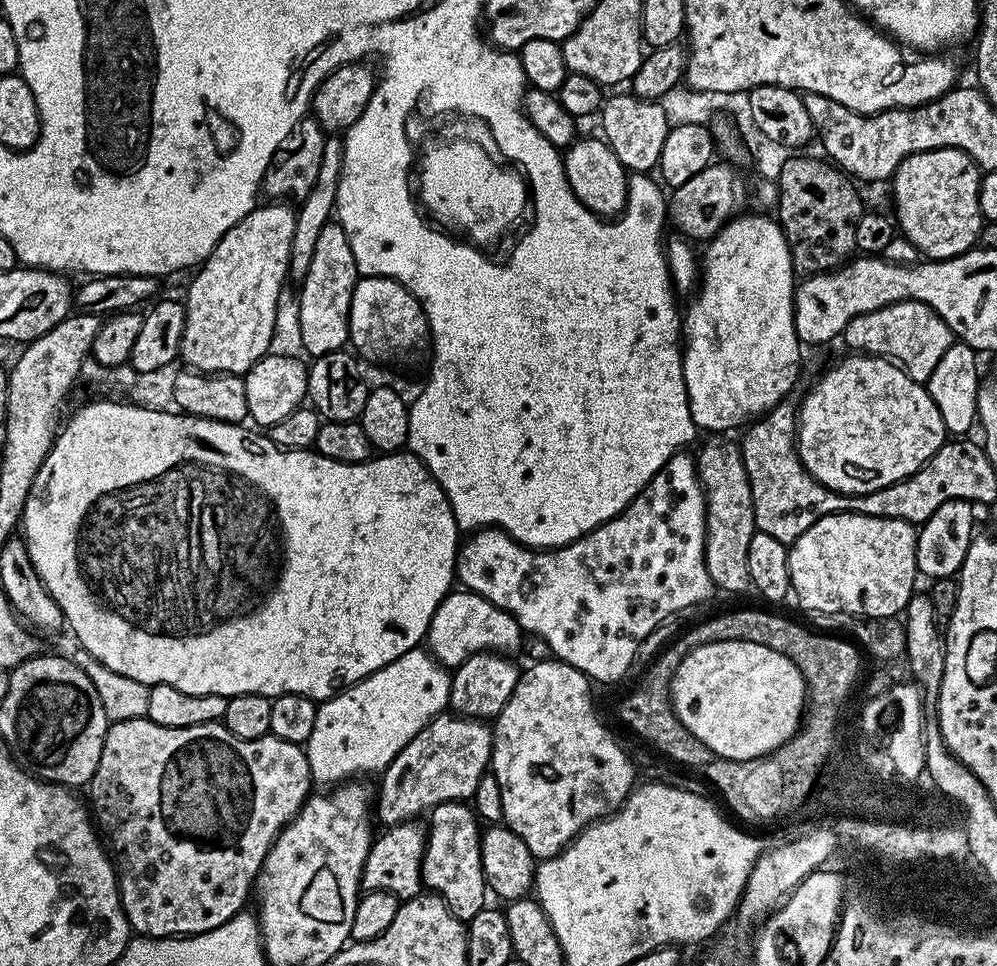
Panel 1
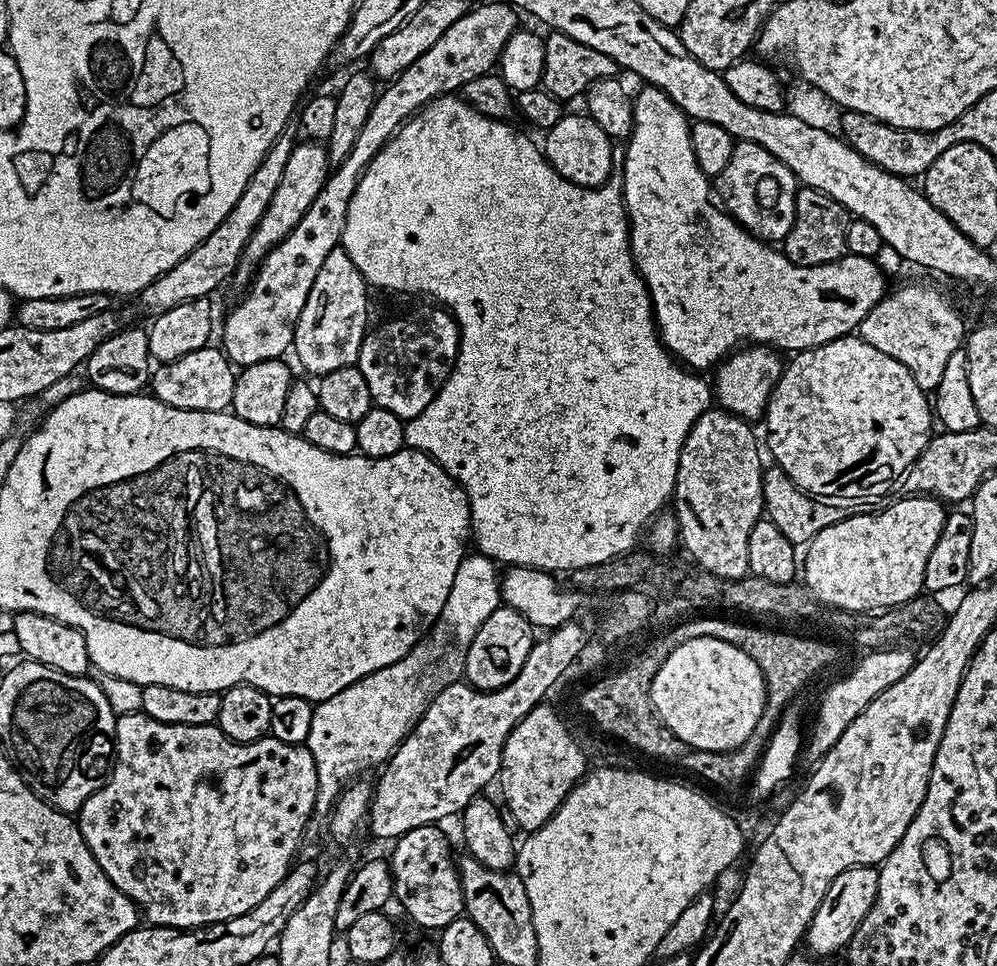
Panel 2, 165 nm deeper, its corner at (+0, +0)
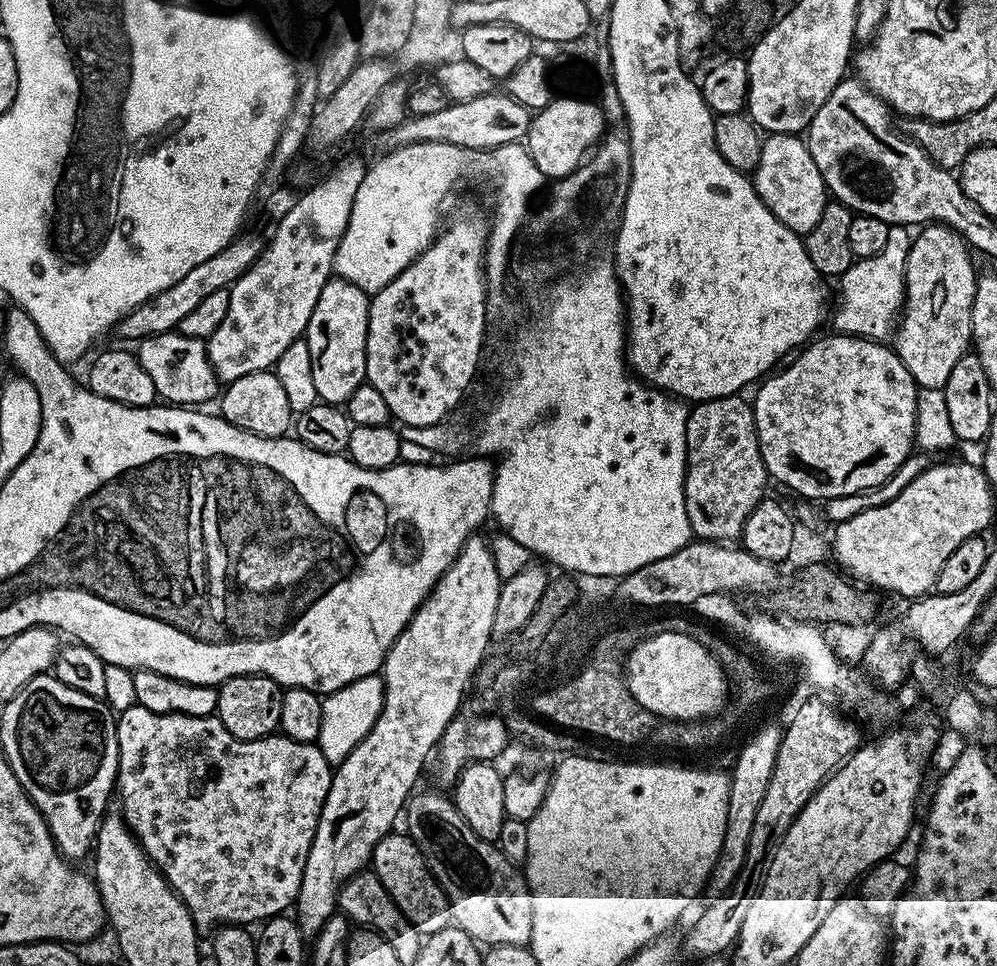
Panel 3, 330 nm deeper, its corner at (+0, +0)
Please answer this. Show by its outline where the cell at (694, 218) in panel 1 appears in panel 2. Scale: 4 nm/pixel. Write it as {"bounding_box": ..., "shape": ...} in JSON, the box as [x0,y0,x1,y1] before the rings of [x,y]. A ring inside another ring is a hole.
{"bounding_box":[718,141,798,242],"shape":[[[739,141],[729,164],[719,174],[718,183],[719,203],[747,232],[765,242],[782,242],[787,238],[796,218],[798,181],[769,150],[754,142]]]}

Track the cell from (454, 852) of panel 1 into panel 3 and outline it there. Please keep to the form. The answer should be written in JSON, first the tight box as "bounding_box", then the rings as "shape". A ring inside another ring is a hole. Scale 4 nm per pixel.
{"bounding_box":[370,830,452,937],"shape":[[[393,830],[383,836],[372,851],[370,868],[382,886],[386,886],[386,894],[390,894],[398,910],[402,910],[404,917],[420,931],[421,937],[430,937],[438,930],[449,927],[452,911],[446,894],[432,877],[432,871],[426,866],[411,836],[400,830]]]}

